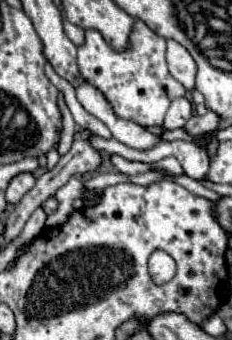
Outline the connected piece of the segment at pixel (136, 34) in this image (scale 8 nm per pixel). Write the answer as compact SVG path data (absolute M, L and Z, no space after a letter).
M137 21L131 31L131 47L123 53L111 49L99 31L85 31L85 45L79 47L77 65L85 81L97 87L111 103L121 119L135 121L143 127L161 125L173 99L183 97L185 87L171 77L165 63L165 39L153 33L143 21Z

